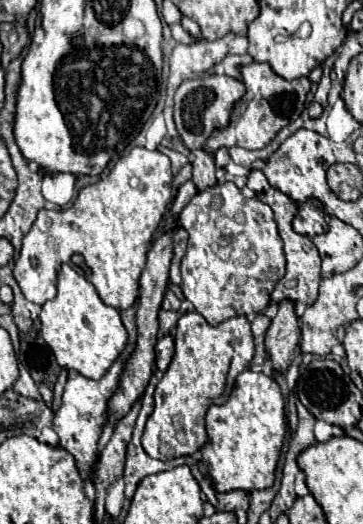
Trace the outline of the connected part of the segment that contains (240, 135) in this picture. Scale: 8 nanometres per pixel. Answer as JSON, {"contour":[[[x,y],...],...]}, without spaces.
{"contour":[[[268,63],[246,65],[242,69],[242,81],[246,83],[246,95],[242,101],[238,101],[230,117],[230,125],[214,131],[210,143],[206,143],[210,151],[216,151],[218,147],[234,147],[234,145],[240,145],[244,149],[266,147],[282,127],[290,125],[294,119],[302,115],[302,111],[306,109],[306,95],[312,87],[312,81],[308,77],[298,77],[292,81],[282,79],[280,75],[274,73],[274,69]]]}

